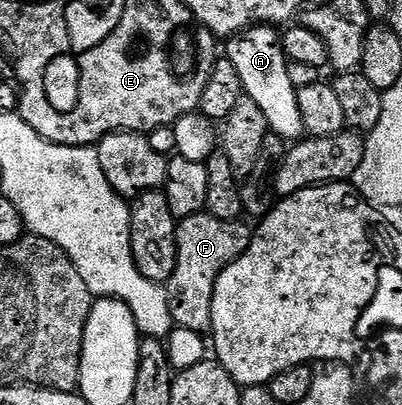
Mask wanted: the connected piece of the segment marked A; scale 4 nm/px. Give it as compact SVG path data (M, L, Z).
M252 25L243 29L226 41L225 58L237 69L241 77L243 95L253 98L265 114L265 122L272 133L284 136L287 142L298 142L304 139L301 109L297 106L297 94L288 74L288 59L284 54L282 35L272 25Z

